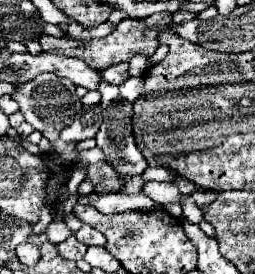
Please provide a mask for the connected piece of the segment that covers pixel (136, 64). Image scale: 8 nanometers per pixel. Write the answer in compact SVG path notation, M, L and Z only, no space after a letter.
M133 56L133 58L129 60L129 70L127 70L127 74L129 74L129 76L141 76L141 74L145 72L145 68L147 68L145 56Z

